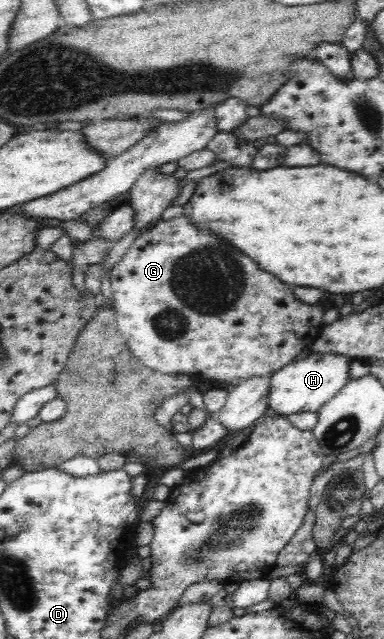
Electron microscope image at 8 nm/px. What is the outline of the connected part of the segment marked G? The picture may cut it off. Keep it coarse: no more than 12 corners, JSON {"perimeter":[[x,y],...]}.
{"perimeter":[[186,216],[109,273],[147,369],[230,389],[310,351],[318,305]]}

